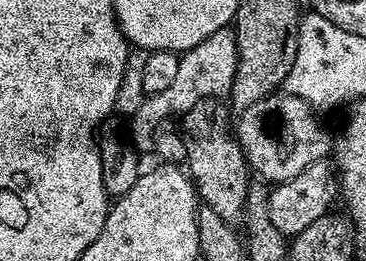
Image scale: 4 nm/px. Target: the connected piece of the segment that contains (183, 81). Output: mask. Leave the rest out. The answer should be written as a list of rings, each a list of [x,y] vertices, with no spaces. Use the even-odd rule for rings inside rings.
[[[224,30],[209,34],[205,42],[193,46],[188,52],[180,55],[177,75],[173,83],[165,90],[161,90],[161,94],[153,94],[144,98],[140,103],[140,108],[129,116],[130,143],[140,153],[150,153],[154,149],[154,131],[161,122],[182,117],[183,113],[197,106],[197,102],[202,100],[226,97],[230,93],[238,69],[239,51],[234,31]]]

